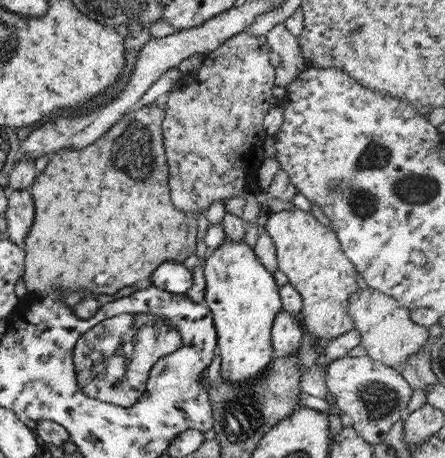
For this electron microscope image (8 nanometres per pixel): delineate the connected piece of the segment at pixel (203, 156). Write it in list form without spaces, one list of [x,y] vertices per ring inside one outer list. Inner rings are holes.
[[[247,32],[238,33],[236,36],[229,38],[225,43],[219,45],[211,54],[206,53],[202,58],[201,67],[199,67],[197,74],[187,74],[179,77],[179,91],[169,91],[160,98],[163,100],[162,107],[164,108],[164,117],[161,123],[162,128],[162,143],[164,146],[164,158],[169,176],[169,190],[171,190],[171,202],[173,206],[184,213],[191,213],[195,218],[199,211],[205,212],[211,202],[222,200],[225,202],[229,197],[240,197],[247,195],[247,190],[252,189],[254,195],[258,192],[254,187],[250,187],[249,182],[254,181],[255,170],[263,158],[261,154],[261,147],[264,139],[267,137],[263,130],[263,116],[267,111],[274,106],[275,100],[271,88],[274,85],[274,68],[270,63],[270,46],[266,44],[265,36],[251,36]]]

